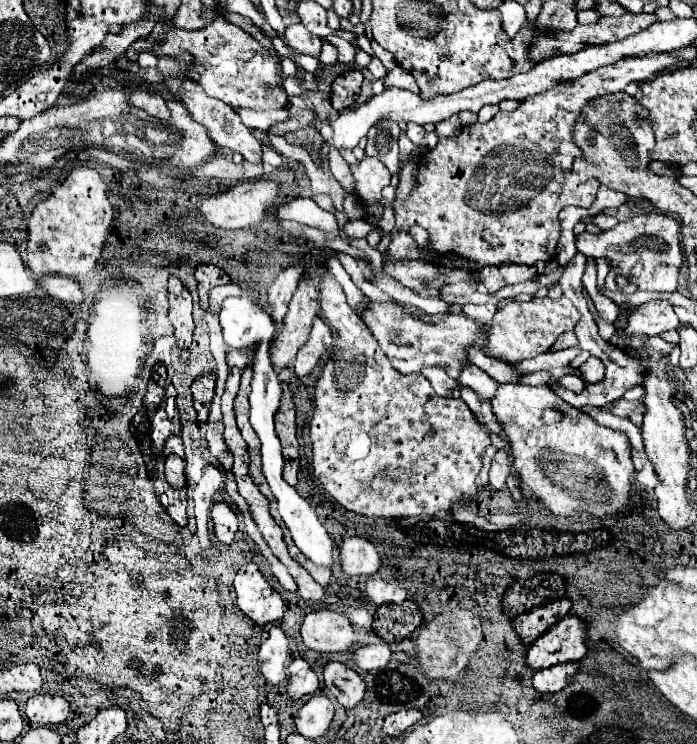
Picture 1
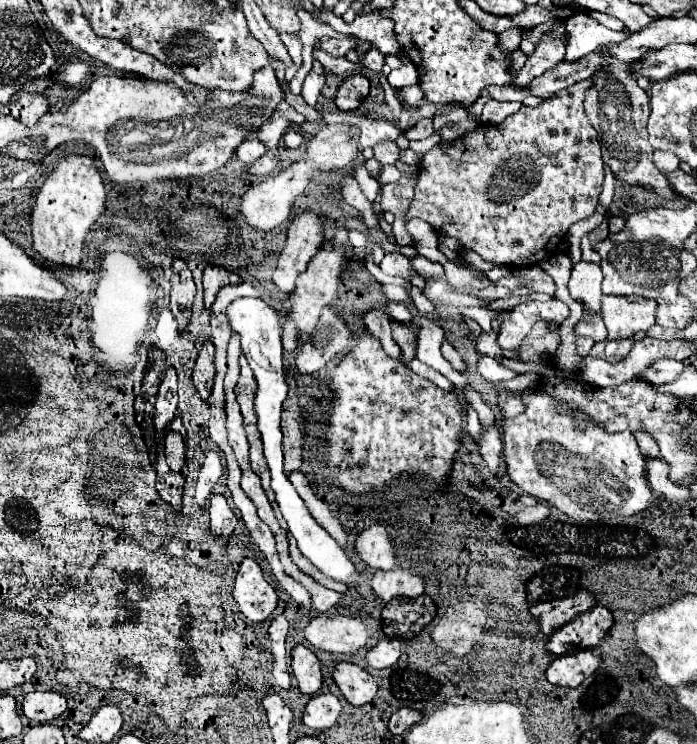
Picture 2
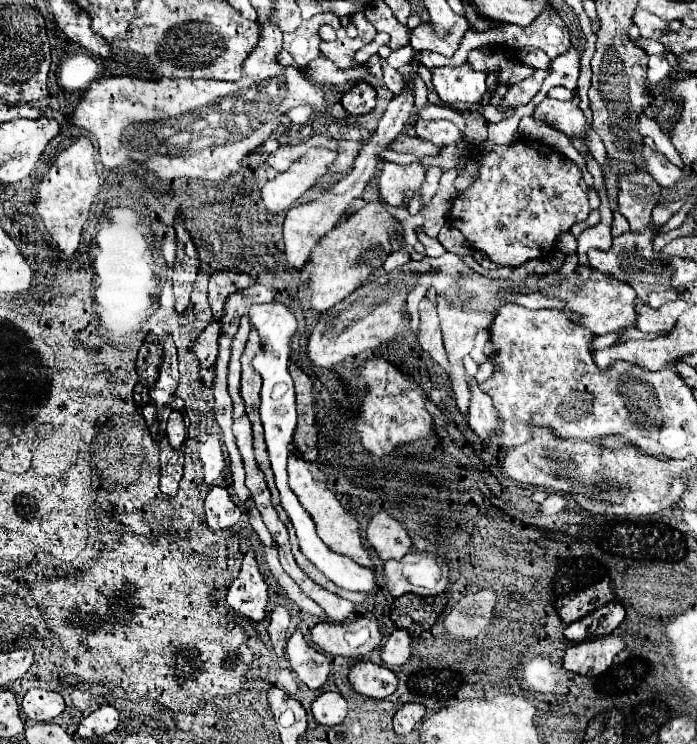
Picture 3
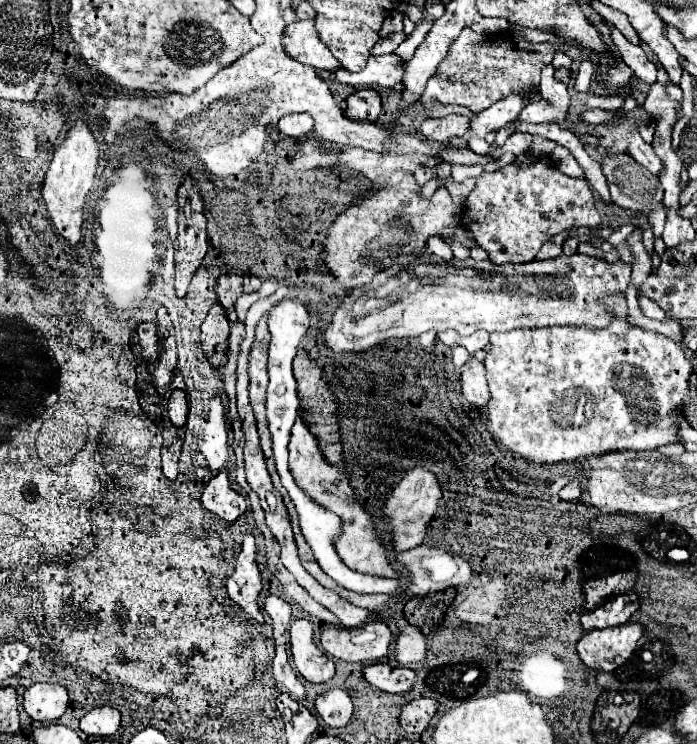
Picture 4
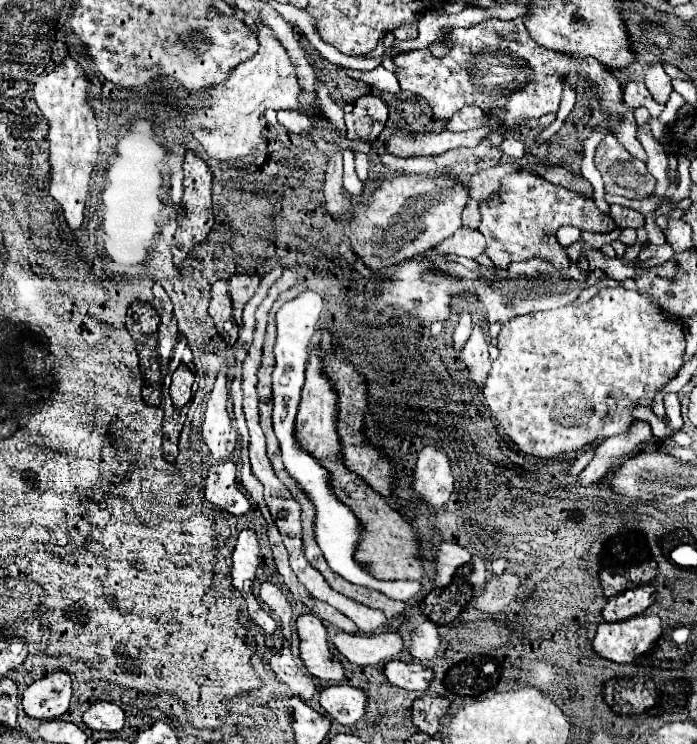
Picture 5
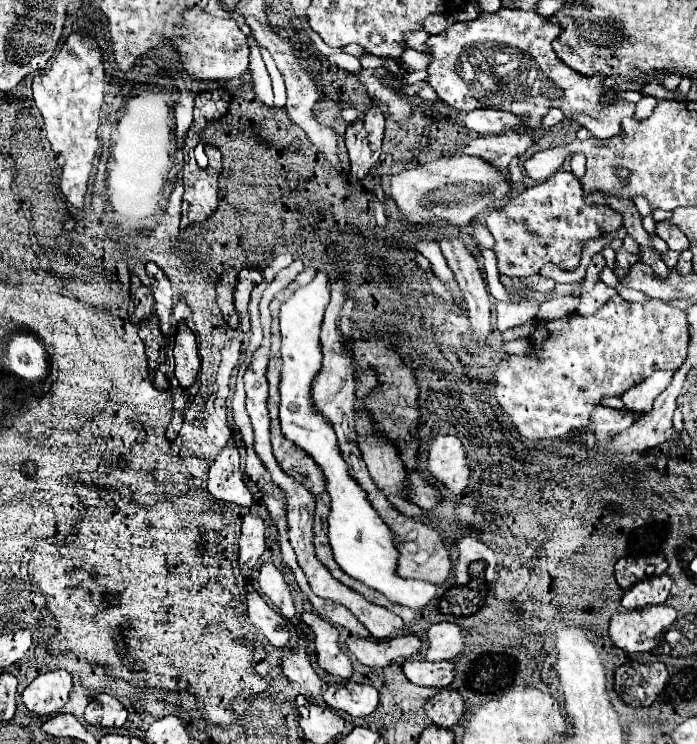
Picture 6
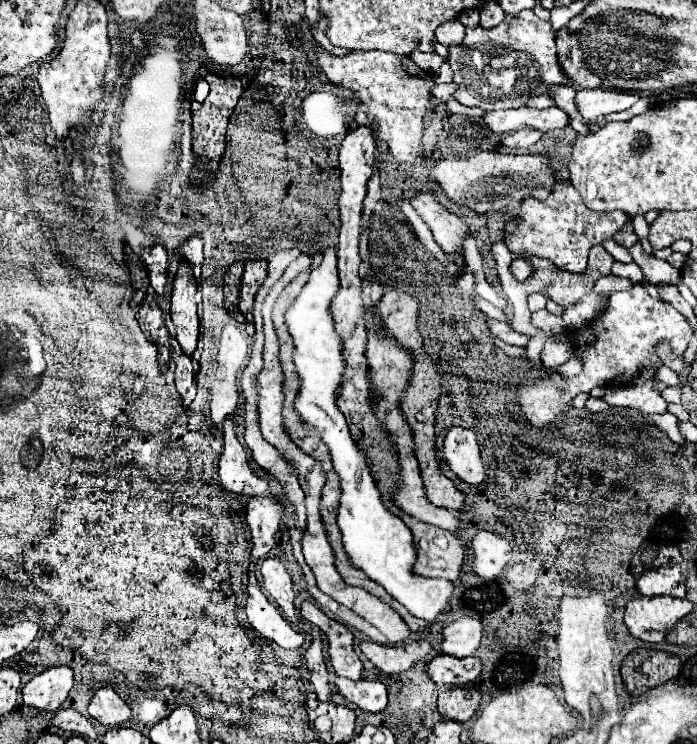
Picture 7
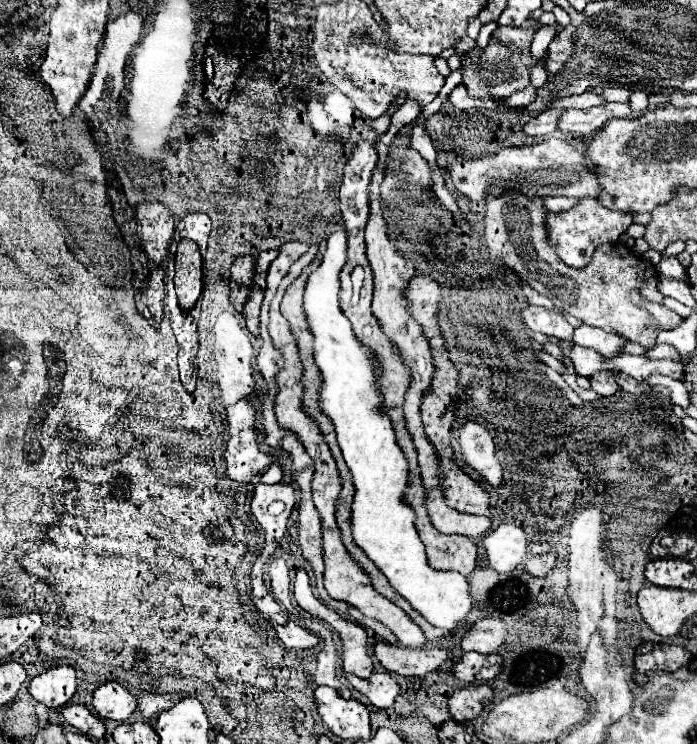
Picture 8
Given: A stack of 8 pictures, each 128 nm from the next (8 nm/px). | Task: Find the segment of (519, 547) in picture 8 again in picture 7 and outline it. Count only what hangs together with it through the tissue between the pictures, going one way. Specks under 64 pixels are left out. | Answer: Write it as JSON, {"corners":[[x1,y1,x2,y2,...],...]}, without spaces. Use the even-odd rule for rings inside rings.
{"corners":[[476,534,470,542,472,572,484,580,494,580,502,574,510,560,512,546,498,534]]}

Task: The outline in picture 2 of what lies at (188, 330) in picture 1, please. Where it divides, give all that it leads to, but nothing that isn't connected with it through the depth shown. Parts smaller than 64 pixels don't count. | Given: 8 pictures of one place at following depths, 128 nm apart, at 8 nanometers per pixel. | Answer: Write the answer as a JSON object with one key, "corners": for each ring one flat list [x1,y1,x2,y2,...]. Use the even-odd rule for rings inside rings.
{"corners":[[180,258,174,260,172,264,172,294,170,294,170,312,174,314,174,318,178,320,180,326,188,326,190,316,192,316,192,302,194,302,194,294,196,294,196,286,192,280,192,272,188,268,188,264]]}

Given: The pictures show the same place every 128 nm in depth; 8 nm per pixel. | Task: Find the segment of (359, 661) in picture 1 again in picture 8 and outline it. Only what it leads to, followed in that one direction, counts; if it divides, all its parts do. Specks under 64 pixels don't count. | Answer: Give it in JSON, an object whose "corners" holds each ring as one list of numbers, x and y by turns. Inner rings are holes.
{"corners":[[496,618,476,620,462,634,460,648,464,652,474,650,480,654,494,654,504,644,506,636,508,636,508,632,506,632,506,626,502,620,496,620]]}

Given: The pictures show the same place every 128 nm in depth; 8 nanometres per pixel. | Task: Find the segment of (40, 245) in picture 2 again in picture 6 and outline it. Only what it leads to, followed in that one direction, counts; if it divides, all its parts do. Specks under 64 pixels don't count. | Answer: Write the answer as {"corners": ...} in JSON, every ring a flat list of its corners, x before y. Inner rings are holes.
{"corners":[[80,32,70,34,50,70,44,70,32,80,32,92,44,118,46,138,56,156,62,160,60,190,74,208,84,208,88,176,98,148,96,130,100,120,98,112,104,102,104,86,106,78,100,48,92,38,86,38]]}

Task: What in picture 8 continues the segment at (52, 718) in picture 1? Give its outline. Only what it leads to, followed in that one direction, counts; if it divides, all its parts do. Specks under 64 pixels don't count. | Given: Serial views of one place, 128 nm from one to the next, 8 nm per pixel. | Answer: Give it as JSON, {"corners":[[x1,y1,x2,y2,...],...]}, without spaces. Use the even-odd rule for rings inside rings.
{"corners":[[56,666,32,678,28,692,48,708,62,708,76,692,76,672,72,666]]}

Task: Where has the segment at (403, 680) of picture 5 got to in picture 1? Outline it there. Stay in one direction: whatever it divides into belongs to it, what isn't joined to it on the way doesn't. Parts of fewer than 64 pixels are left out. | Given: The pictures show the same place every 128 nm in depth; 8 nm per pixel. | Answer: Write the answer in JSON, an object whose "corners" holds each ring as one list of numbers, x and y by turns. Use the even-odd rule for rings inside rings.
{"corners":[[328,662,324,666,324,684,344,708,354,708,364,698,364,680,358,676,358,672,340,662]]}

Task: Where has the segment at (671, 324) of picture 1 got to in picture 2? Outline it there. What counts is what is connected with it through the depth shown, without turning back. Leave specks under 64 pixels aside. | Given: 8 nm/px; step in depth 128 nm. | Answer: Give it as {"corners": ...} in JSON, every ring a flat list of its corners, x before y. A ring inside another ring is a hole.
{"corners":[[604,296,602,316,608,338,630,338,636,332,648,332,656,324,656,306,656,300,642,296]]}

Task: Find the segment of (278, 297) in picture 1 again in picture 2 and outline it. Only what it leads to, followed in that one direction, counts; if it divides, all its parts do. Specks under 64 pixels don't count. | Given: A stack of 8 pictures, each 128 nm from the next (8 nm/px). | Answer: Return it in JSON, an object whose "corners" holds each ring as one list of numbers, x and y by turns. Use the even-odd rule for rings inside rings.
{"corners":[[302,212,288,226,288,240,280,254,280,290,290,294,296,278,306,270,308,260,318,252,324,236,324,218,314,212]]}

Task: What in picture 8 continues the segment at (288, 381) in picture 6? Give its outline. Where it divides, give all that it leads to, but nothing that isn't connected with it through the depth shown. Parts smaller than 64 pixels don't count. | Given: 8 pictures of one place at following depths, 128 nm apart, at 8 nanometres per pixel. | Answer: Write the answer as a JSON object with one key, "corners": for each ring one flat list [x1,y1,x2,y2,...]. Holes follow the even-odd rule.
{"corners":[[338,230,330,234,328,248,324,252,322,264,308,276,306,292,304,292,304,316,310,328,310,334,314,336,314,364,320,370,320,392,318,392,318,406,320,410,332,420,338,446,342,450,344,462,352,474,354,482,354,498,352,498,352,536,354,542,362,548,362,552,380,568,380,572,388,578,392,588,410,602,410,606,420,612,432,626,446,628,450,632,458,630,466,616,472,610,472,596,468,592,468,580,456,572,438,572,428,566,424,544,418,538,418,532,414,528,414,512,406,504,402,504,402,494,408,486,408,468,404,454,400,452,400,446,396,444,396,436,392,430,392,424,388,416,380,410,380,392,376,388,374,380,374,360,370,348,362,346,356,336,352,336,352,326,348,324,348,318,340,312,338,304,338,292,340,292,340,280,338,274,344,268,346,260,346,244,344,244,344,230]]}

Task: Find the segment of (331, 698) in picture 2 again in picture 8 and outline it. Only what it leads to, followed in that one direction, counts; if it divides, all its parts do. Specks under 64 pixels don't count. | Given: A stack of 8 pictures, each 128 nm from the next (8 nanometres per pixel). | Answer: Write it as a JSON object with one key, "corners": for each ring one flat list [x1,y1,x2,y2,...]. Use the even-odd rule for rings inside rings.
{"corners":[[376,672,366,680,360,680,358,676,346,674,346,680,352,684,354,690,362,692,374,708,380,708,380,710,390,708,400,692,400,684,390,674]]}

